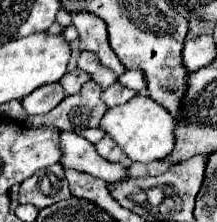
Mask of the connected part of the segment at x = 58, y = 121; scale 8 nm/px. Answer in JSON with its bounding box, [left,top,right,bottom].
[25,82,107,144]

